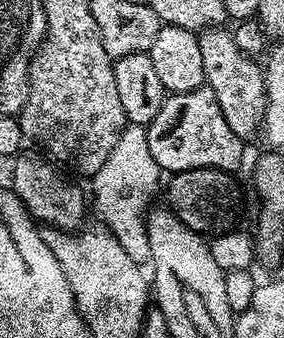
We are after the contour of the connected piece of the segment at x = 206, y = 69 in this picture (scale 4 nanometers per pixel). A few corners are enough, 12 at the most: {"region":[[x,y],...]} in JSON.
{"region":[[228,29],[198,35],[202,79],[227,126],[260,129],[265,77]]}

